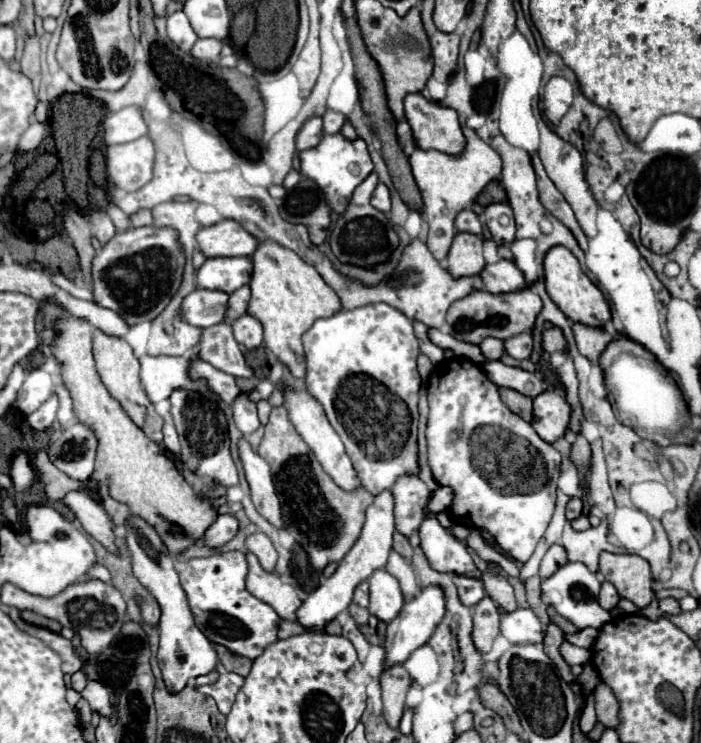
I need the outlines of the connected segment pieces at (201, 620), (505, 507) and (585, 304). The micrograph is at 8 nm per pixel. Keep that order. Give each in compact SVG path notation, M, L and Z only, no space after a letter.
M228 551L190 559L178 575L180 585L186 591L194 623L206 635L206 639L214 645L224 645L232 655L254 661L270 643L278 639L276 633L280 617L270 605L248 593L246 573L248 563L244 553Z
M454 357L436 365L428 381L428 465L438 485L450 487L454 499L450 511L458 523L466 527L486 529L500 551L520 563L526 563L544 535L556 505L556 481L560 475L560 453L538 437L528 421L516 417L502 401L498 385L494 385L484 369L466 357Z
M554 245L544 255L544 283L550 299L560 307L560 311L576 321L590 327L602 327L610 321L610 307L602 295L602 291L582 273L578 259L562 245Z

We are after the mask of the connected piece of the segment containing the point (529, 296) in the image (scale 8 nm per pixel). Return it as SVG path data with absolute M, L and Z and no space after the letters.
M524 287L524 289L502 293L502 295L494 295L488 291L472 291L470 295L450 305L446 323L452 327L450 331L452 337L478 345L484 337L496 337L504 341L508 337L514 337L516 333L530 331L534 325L536 313L540 313L540 309L542 309L542 301L532 287Z

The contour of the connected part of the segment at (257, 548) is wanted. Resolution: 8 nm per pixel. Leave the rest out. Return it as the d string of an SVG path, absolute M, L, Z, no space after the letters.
M252 533L246 537L246 549L252 551L262 569L268 571L268 573L274 573L274 567L276 567L276 549L272 545L272 541L264 535L264 533Z

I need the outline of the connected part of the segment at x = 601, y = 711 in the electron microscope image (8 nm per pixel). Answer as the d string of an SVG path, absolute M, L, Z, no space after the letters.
M598 683L594 687L594 699L596 699L596 717L598 717L598 721L604 727L618 725L616 697L612 697L612 691L604 683Z

